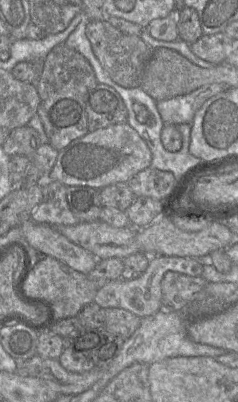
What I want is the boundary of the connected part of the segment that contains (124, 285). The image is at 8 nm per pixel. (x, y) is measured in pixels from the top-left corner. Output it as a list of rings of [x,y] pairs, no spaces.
[[[150,256],[149,266],[137,279],[118,279],[99,284],[94,303],[101,308],[125,309],[134,315],[144,318],[162,310],[161,282],[164,275],[169,272],[177,272],[191,277],[202,275],[204,261],[196,258],[182,258],[169,256]]]

